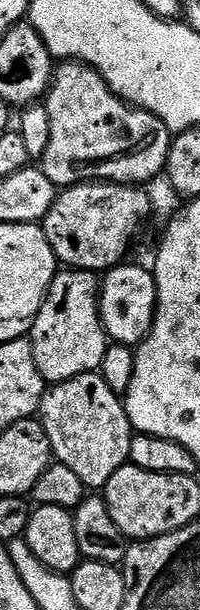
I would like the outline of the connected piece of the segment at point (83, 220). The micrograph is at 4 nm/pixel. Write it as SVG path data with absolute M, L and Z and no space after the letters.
M77 185L61 190L51 213L44 221L44 228L56 258L63 266L65 263L76 271L107 273L125 262L124 254L135 241L140 223L147 221L152 203L140 192L143 190L132 185L112 189L116 191L110 192L97 203L92 203L84 189Z

